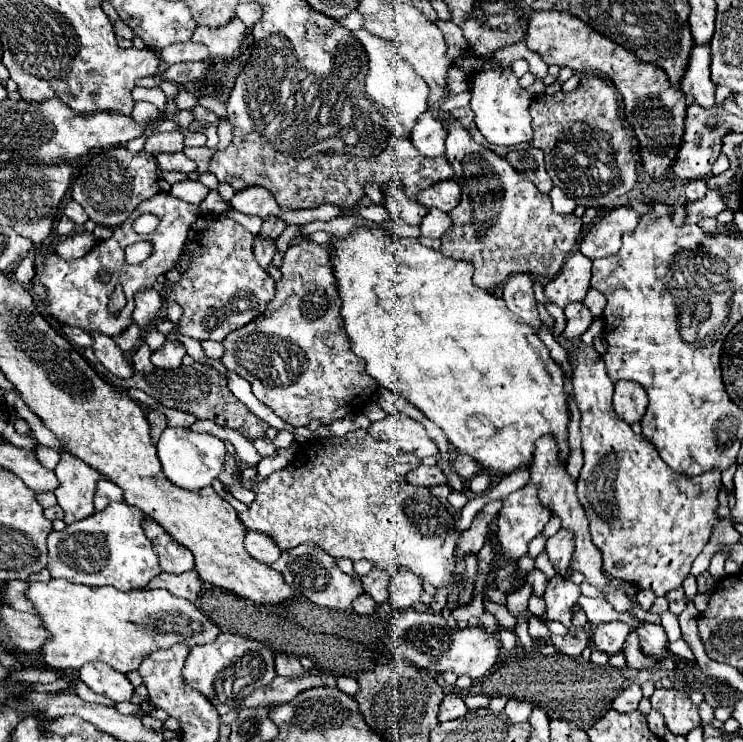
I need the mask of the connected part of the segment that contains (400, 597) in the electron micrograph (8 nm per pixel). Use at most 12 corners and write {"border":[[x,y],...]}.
{"border":[[401,570],[391,578],[393,606],[415,606],[423,584],[411,572]]}

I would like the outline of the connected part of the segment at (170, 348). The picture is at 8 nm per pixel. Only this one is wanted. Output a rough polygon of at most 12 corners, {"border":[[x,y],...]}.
{"border":[[165,342],[151,354],[159,370],[181,368],[185,348],[179,342]]}

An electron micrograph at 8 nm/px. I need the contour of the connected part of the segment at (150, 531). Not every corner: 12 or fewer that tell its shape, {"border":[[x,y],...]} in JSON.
{"border":[[155,520],[145,534],[159,566],[181,574],[193,570],[193,554],[177,544]]}

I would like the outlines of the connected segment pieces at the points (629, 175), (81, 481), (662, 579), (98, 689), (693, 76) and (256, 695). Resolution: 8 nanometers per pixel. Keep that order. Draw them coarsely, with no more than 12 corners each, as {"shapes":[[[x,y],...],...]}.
{"shapes":[[[615,86],[531,102],[533,146],[575,204],[611,208],[637,182]],[[65,450],[55,496],[65,524],[95,512],[101,474]],[[567,348],[577,498],[615,578],[681,588],[719,522],[721,472],[683,476],[611,406]],[[103,662],[85,664],[79,678],[113,702],[127,702],[133,684]],[[695,46],[681,90],[713,108],[709,46]],[[333,674],[301,678],[277,676],[273,684],[257,688],[239,708],[221,716],[233,724],[243,708],[291,702],[299,692],[333,686]]]}

